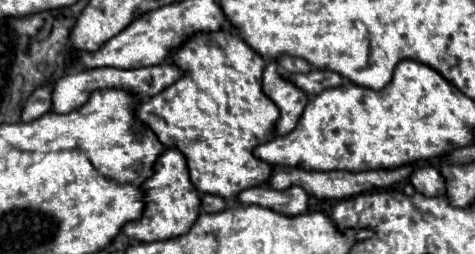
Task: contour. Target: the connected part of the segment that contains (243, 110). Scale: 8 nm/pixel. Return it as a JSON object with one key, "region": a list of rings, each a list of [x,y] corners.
{"region":[[[213,32],[213,34],[195,34],[189,38],[173,56],[173,60],[185,68],[185,76],[165,88],[163,92],[141,100],[139,118],[157,134],[157,138],[169,148],[177,148],[187,158],[189,174],[193,186],[203,194],[215,194],[227,200],[229,204],[237,202],[239,194],[245,188],[261,186],[269,182],[273,166],[255,158],[253,150],[259,144],[273,140],[275,124],[279,120],[279,108],[263,92],[261,76],[265,70],[265,58],[259,56],[243,38],[233,32]]]}

